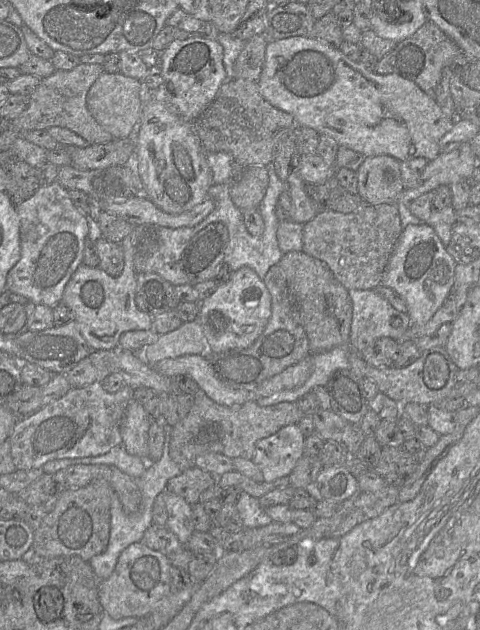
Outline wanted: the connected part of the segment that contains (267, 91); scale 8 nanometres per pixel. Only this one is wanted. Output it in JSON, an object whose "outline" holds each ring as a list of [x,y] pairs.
{"outline":[[[314,37],[269,40],[257,85],[262,97],[272,106],[290,114],[297,126],[330,136],[339,146],[365,157],[389,155],[400,162],[423,157],[430,162],[440,154],[439,141],[452,129],[456,120],[455,116],[446,116],[436,100],[415,82],[398,74],[381,75],[369,70],[361,62],[348,59],[339,49]]]}

